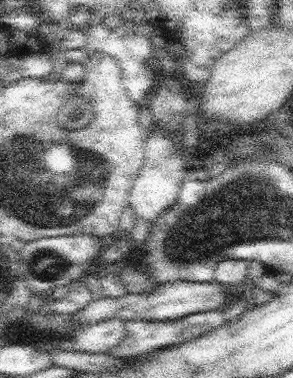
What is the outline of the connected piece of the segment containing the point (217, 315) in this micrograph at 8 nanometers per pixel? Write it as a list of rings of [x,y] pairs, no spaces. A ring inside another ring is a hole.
[[[218,308],[217,310],[198,312],[197,314],[189,314],[189,316],[183,318],[167,319],[164,321],[152,321],[147,319],[124,321],[126,324],[126,335],[117,346],[108,350],[107,353],[128,359],[130,356],[140,356],[145,353],[151,353],[159,348],[171,346],[172,344],[183,344],[192,338],[197,338],[202,334],[217,330],[220,325],[225,322],[223,319],[224,309],[225,308]]]

